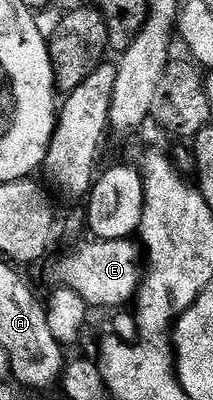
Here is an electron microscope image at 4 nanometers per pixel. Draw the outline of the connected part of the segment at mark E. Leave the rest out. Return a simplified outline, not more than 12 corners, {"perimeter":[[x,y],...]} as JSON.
{"perimeter":[[134,238],[75,247],[55,283],[88,308],[123,307],[139,294]]}

